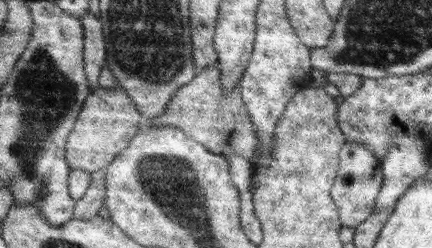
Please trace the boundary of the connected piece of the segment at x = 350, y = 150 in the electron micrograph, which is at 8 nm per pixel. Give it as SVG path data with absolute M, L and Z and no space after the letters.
M348 143L342 146L339 155L339 169L334 179L330 196L339 212L342 226L356 228L360 226L373 211L374 201L378 197L383 183L381 162L376 155L368 152L363 143Z

